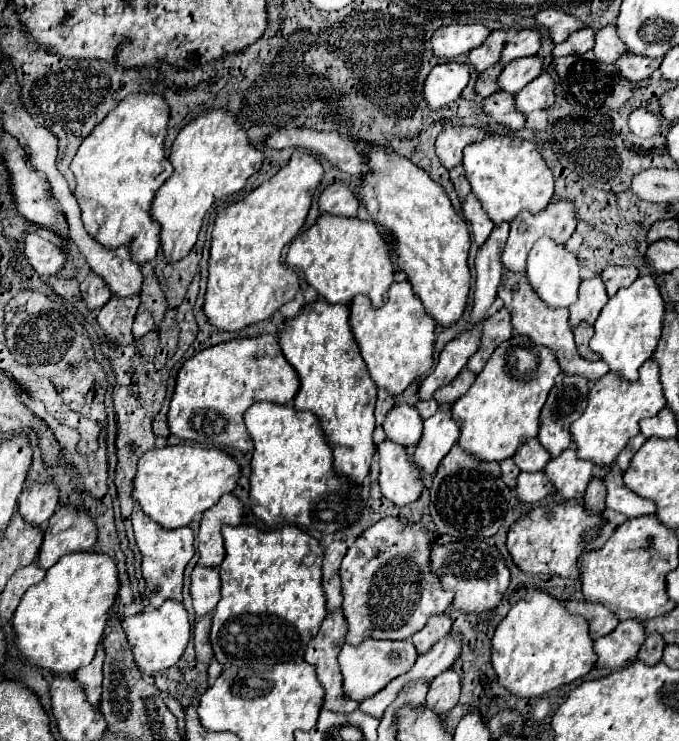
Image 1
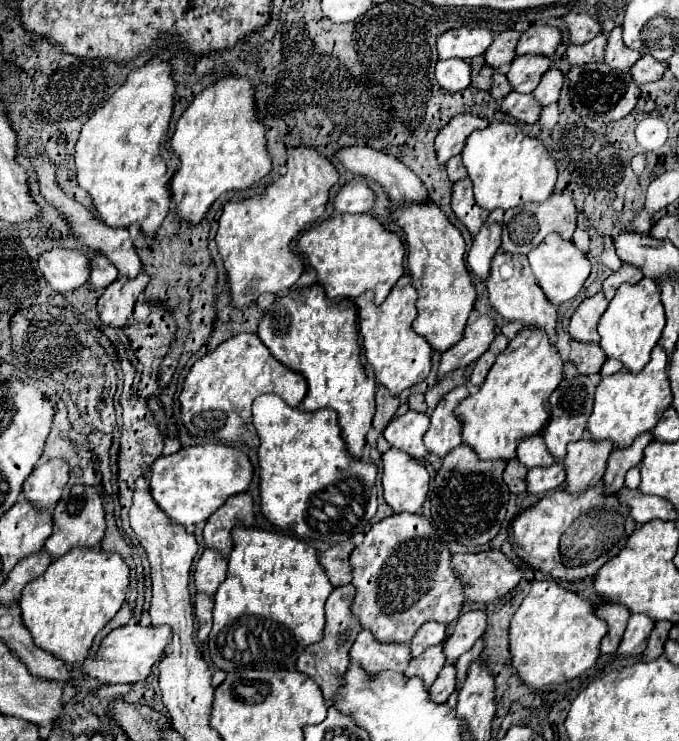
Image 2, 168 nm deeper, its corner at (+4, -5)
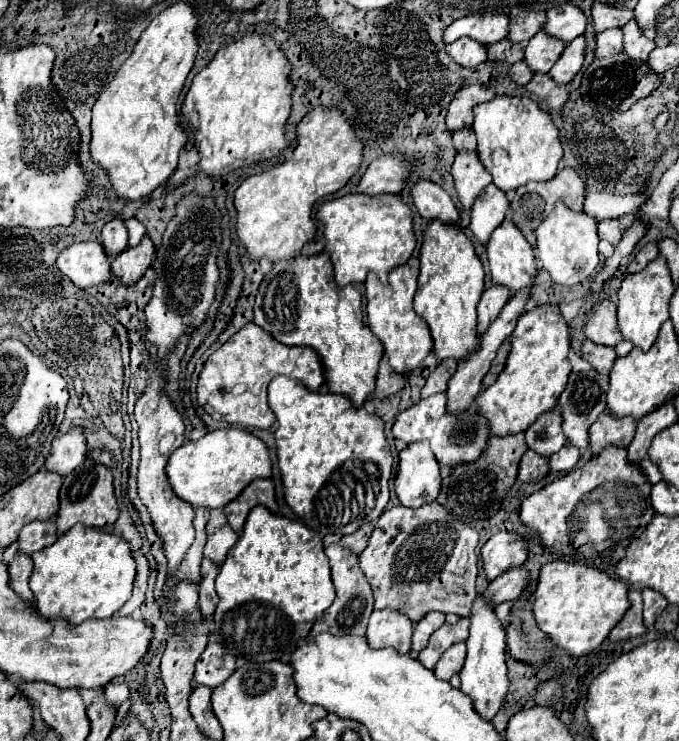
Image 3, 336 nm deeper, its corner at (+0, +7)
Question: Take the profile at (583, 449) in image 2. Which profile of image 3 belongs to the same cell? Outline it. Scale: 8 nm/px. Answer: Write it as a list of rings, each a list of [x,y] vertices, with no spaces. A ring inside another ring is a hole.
[[[607,410],[603,414],[599,414],[597,422],[589,428],[589,450],[591,450],[591,454],[599,456],[601,450],[607,446],[627,448],[627,444],[631,442],[631,436],[635,434],[635,424],[637,422],[631,418],[615,420],[613,416],[609,416]]]

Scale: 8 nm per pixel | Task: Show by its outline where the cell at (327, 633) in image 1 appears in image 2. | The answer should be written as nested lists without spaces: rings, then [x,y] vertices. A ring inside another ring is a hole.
[[[351,584],[333,588],[333,592],[329,594],[327,604],[325,604],[325,618],[327,618],[325,636],[323,636],[321,642],[307,646],[297,660],[297,670],[305,672],[315,682],[319,682],[319,688],[321,688],[321,692],[323,692],[323,696],[329,704],[335,696],[335,690],[341,686],[341,676],[343,676],[345,668],[349,666],[349,650],[351,650],[357,634],[363,630],[361,624],[355,620],[355,616],[351,612],[353,598],[355,598],[355,588]]]

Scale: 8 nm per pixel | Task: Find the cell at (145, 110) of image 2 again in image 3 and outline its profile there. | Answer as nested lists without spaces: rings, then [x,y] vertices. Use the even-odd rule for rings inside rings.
[[[177,2],[163,10],[93,106],[89,154],[95,164],[103,166],[121,198],[139,200],[151,194],[165,186],[177,168],[179,152],[187,142],[177,116],[177,100],[195,62],[195,28],[197,18],[189,4]]]

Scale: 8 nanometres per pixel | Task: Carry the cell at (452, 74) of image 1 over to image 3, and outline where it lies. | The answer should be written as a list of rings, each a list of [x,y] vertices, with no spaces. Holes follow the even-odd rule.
[[[467,38],[457,40],[453,44],[447,44],[445,50],[463,68],[475,68],[487,60],[485,46],[475,42],[475,40],[467,40]]]

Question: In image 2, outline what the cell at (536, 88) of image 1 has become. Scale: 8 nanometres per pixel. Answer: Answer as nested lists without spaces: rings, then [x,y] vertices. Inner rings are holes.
[[[551,68],[539,82],[539,86],[535,88],[533,96],[539,104],[547,106],[547,104],[553,104],[559,100],[559,92],[561,92],[561,86],[563,86],[563,74],[559,68]]]

